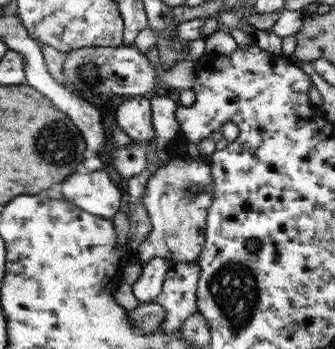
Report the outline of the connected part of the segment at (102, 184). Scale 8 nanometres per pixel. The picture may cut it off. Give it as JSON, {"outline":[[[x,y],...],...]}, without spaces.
{"outline":[[[104,170],[93,173],[78,171],[62,183],[61,191],[64,199],[78,208],[106,219],[114,218],[122,201],[122,193],[112,185],[108,173],[104,173]]]}

